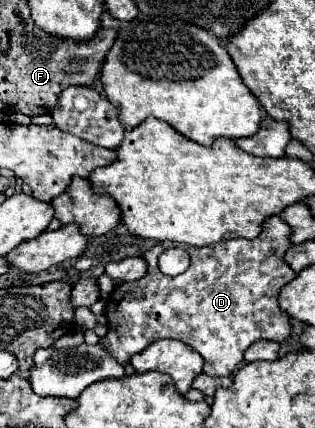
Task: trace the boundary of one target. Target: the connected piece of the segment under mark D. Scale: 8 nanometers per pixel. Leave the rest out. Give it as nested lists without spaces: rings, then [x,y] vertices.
[[[270,216],[262,222],[262,232],[254,240],[246,240],[246,238],[222,240],[206,248],[184,246],[192,262],[190,268],[178,276],[166,276],[158,270],[158,256],[170,248],[170,242],[156,244],[152,250],[142,254],[142,258],[148,262],[146,276],[136,282],[124,282],[116,286],[116,290],[112,292],[106,304],[108,332],[106,336],[100,338],[100,344],[116,362],[126,364],[134,354],[138,354],[152,342],[160,338],[174,338],[192,346],[198,354],[202,354],[206,362],[204,372],[208,376],[218,376],[218,378],[230,376],[232,370],[244,360],[244,352],[250,344],[258,340],[284,342],[292,334],[290,316],[278,304],[280,286],[284,286],[286,282],[290,282],[290,278],[294,278],[294,270],[290,270],[286,262],[282,262],[282,254],[290,244],[292,244],[290,228],[282,222],[280,216]]]

